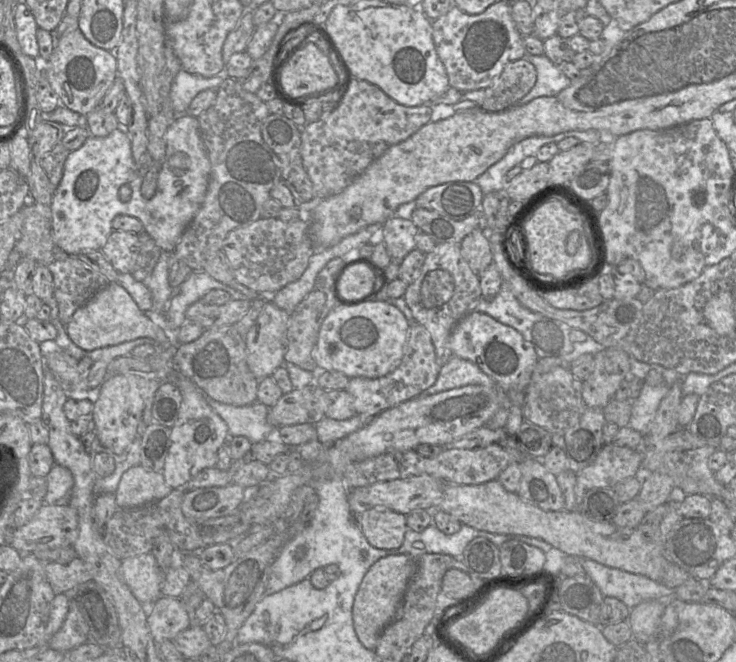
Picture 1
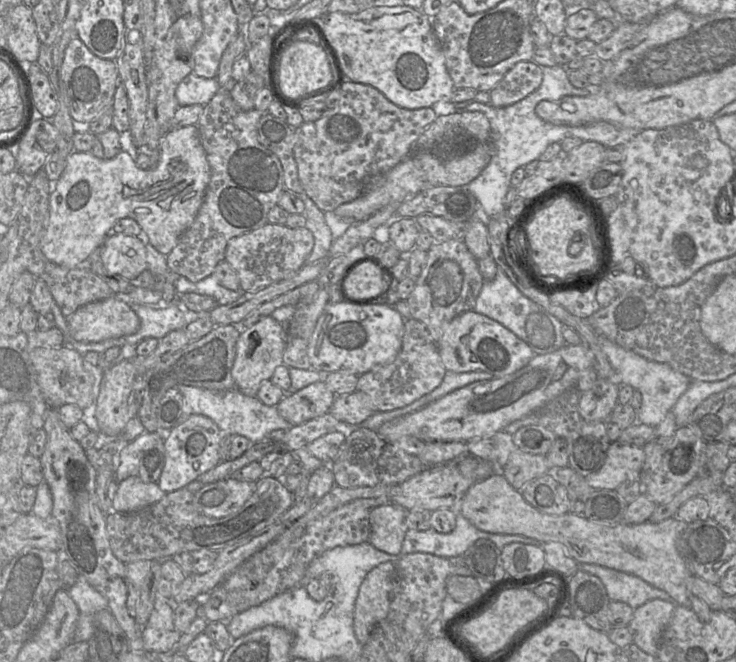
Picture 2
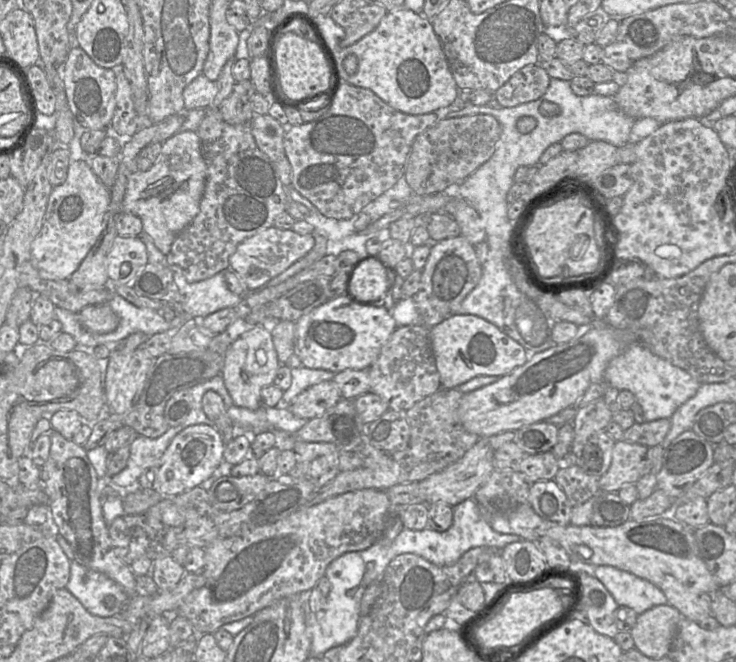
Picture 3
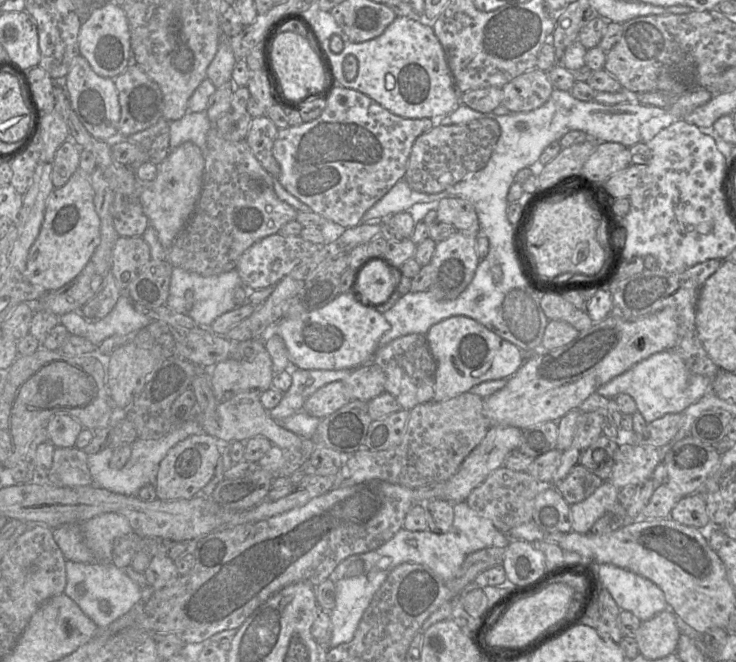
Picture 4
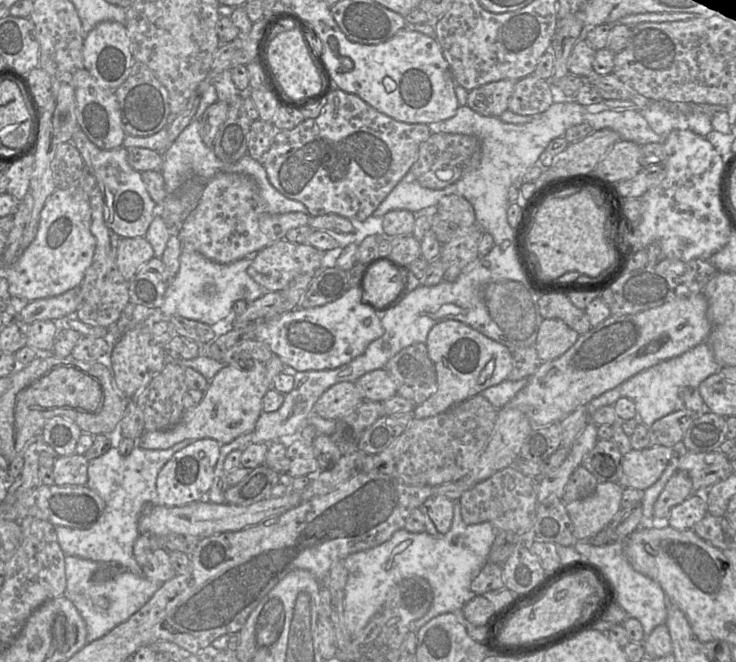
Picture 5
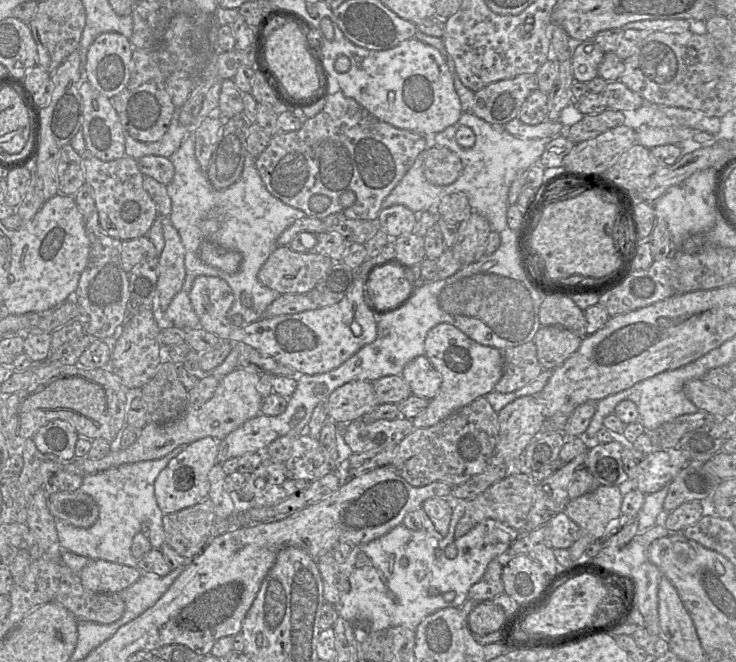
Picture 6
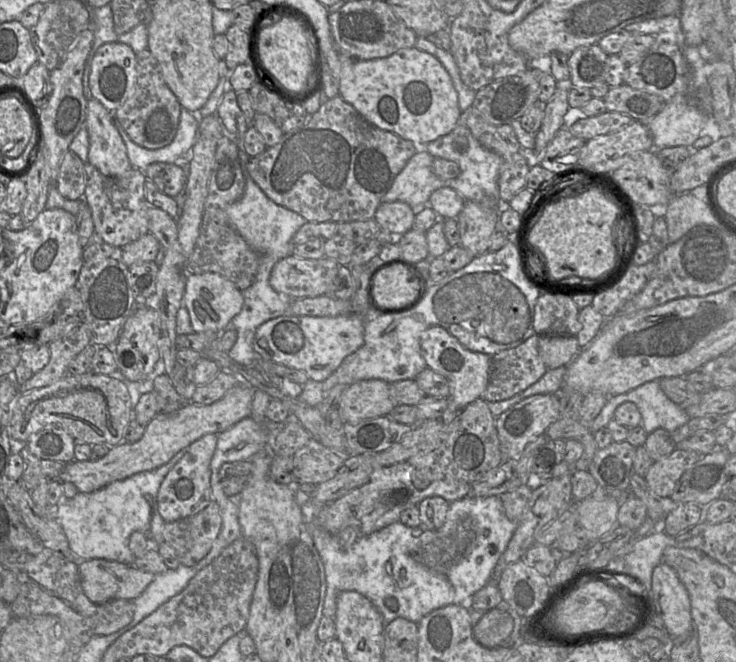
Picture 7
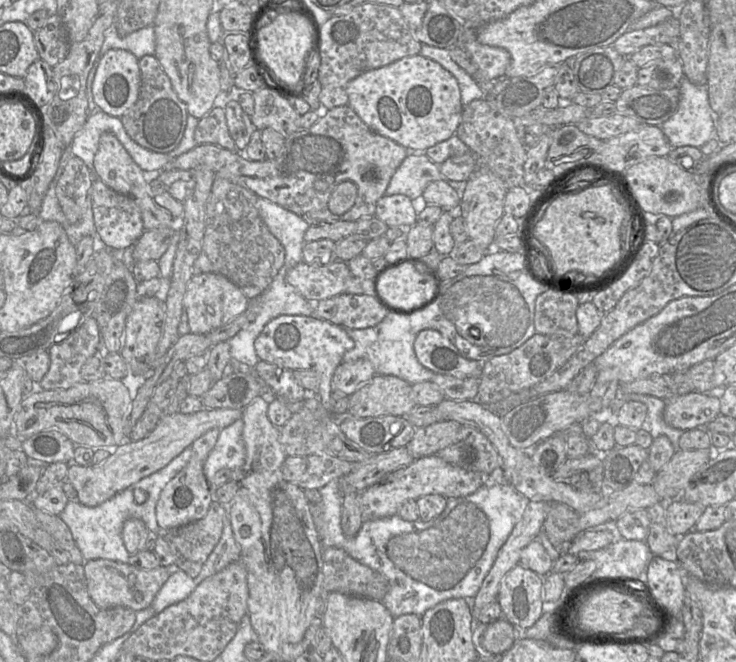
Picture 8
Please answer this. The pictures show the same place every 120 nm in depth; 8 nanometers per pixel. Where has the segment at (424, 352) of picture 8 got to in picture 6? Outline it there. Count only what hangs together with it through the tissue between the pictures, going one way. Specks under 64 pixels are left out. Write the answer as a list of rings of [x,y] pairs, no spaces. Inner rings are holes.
[[[441,323],[427,333],[425,355],[441,374],[442,383],[425,410],[411,420],[414,429],[434,426],[479,397],[485,397],[495,389],[503,373],[502,351],[477,343],[449,323]]]

